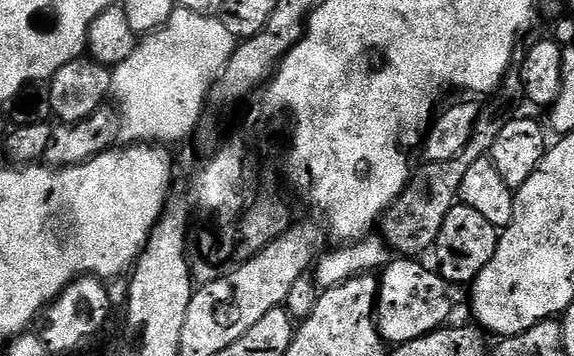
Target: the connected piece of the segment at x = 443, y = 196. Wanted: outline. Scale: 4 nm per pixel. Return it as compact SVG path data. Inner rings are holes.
M489 109L482 110L479 120L475 123L475 131L471 135L471 140L467 143L467 147L463 149L462 153L459 153L458 157L451 158L449 161L425 163L421 165L419 173L417 172L410 178L410 181L403 193L399 198L388 208L385 214L382 216L379 223L379 231L382 239L385 240L390 250L393 250L396 254L405 257L417 257L419 253L429 250L436 244L438 239L439 230L443 227L443 220L447 217L447 213L450 212L453 206L456 206L458 197L463 183L464 174L471 169L471 165L475 161L479 161L486 158L490 149L494 147L494 143L497 137L503 129L503 125L506 123L506 118L499 114L489 111Z

